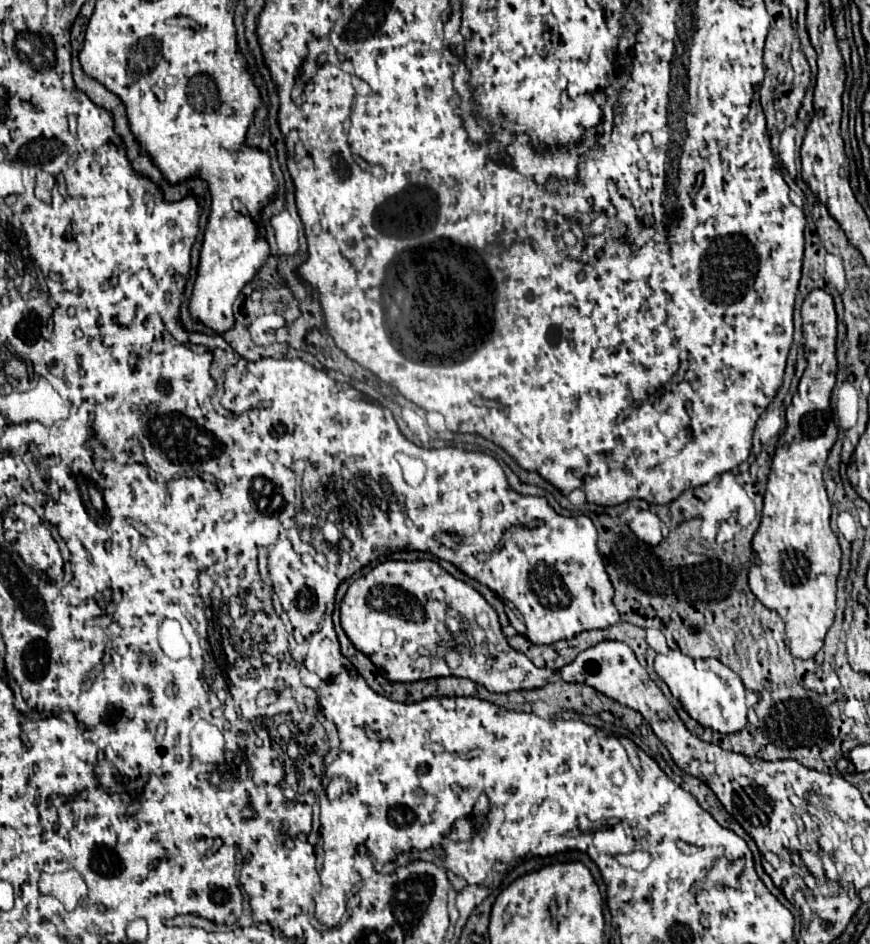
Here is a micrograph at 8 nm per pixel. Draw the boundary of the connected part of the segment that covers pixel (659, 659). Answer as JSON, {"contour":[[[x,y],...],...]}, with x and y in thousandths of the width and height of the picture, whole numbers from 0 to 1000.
{"contour":[[[782,689],[756,693],[752,699],[754,714],[768,725],[775,739],[782,742],[786,752],[807,769],[818,771],[828,778],[841,778],[857,769],[857,744],[853,720],[828,699],[795,699]]]}

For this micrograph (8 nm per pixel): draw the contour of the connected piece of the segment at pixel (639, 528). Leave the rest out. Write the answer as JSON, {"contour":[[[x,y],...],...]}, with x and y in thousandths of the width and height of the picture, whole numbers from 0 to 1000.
{"contour":[[[733,542],[726,551],[724,551],[724,559],[729,561],[729,566],[740,572],[743,576],[759,576],[761,572],[761,555],[756,551],[754,544],[749,542]]]}

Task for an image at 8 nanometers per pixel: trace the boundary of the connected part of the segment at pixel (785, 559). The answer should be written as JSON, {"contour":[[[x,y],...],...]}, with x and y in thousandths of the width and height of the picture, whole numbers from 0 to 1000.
{"contour":[[[933,307],[922,322],[924,341],[924,377],[929,388],[920,400],[915,422],[903,434],[903,456],[894,464],[892,481],[887,485],[887,498],[883,504],[883,517],[878,523],[878,540],[874,559],[867,566],[867,597],[860,606],[862,625],[880,642],[890,644],[903,661],[903,672],[908,678],[908,691],[915,697],[933,697],[947,682],[952,665],[959,661],[961,648],[961,614],[966,608],[966,576],[954,559],[954,530],[949,525],[945,496],[949,492],[952,479],[963,464],[959,436],[954,432],[954,417],[961,407],[961,331],[956,314],[947,307]]]}

